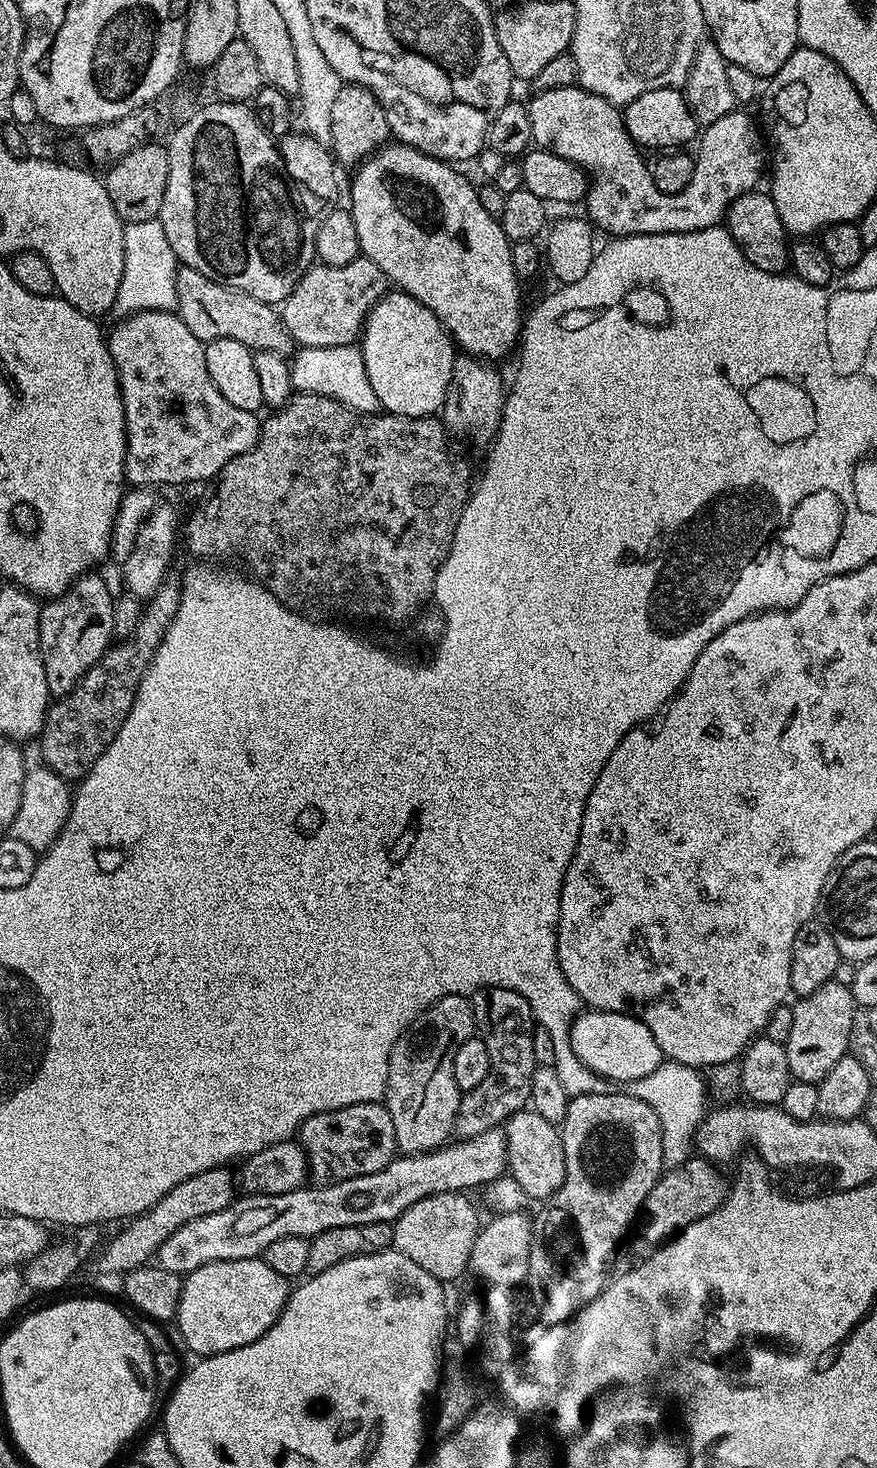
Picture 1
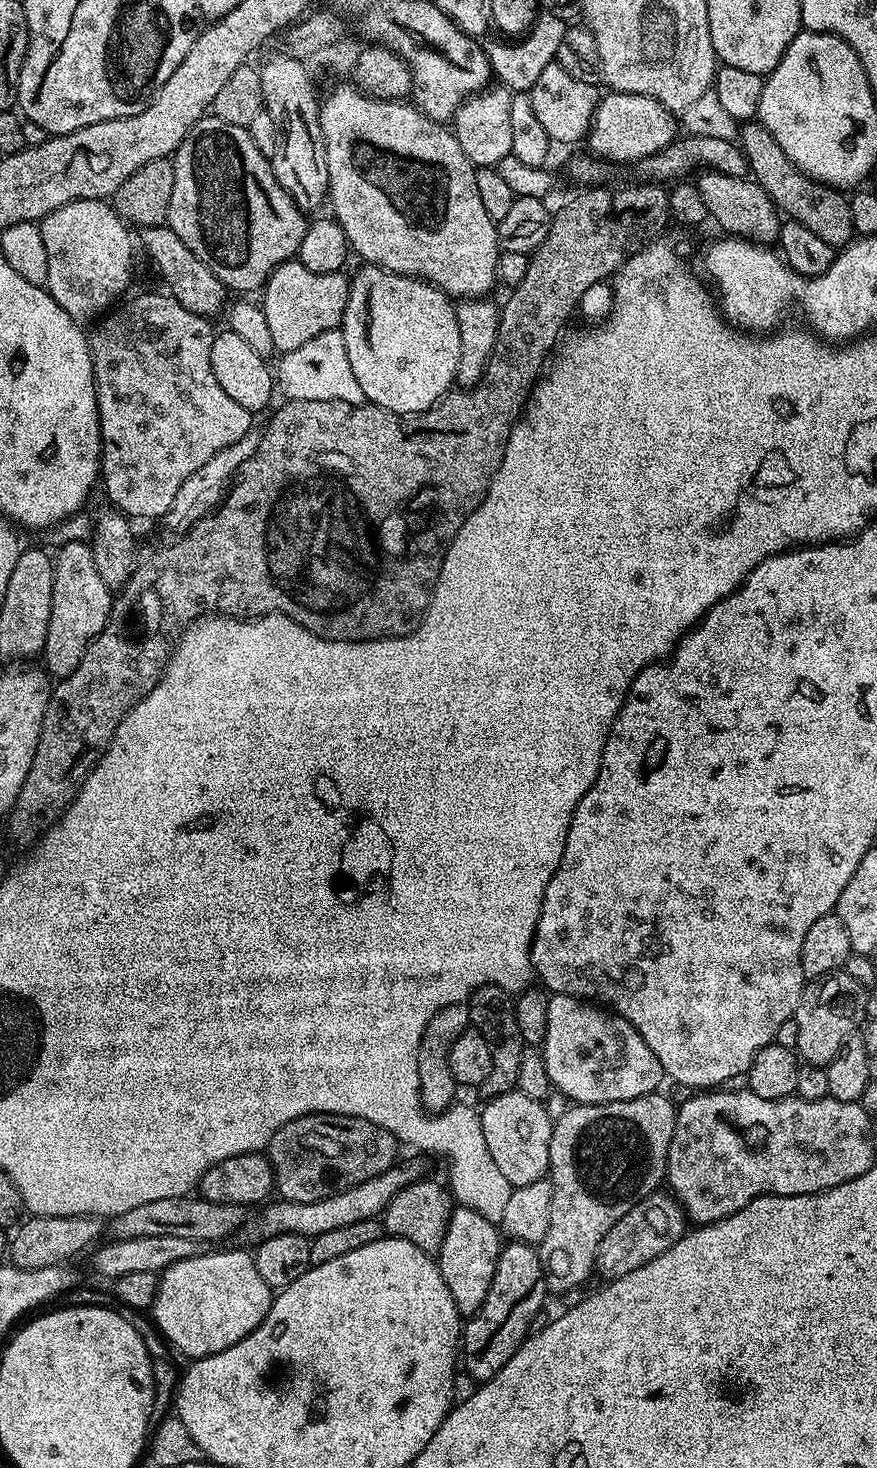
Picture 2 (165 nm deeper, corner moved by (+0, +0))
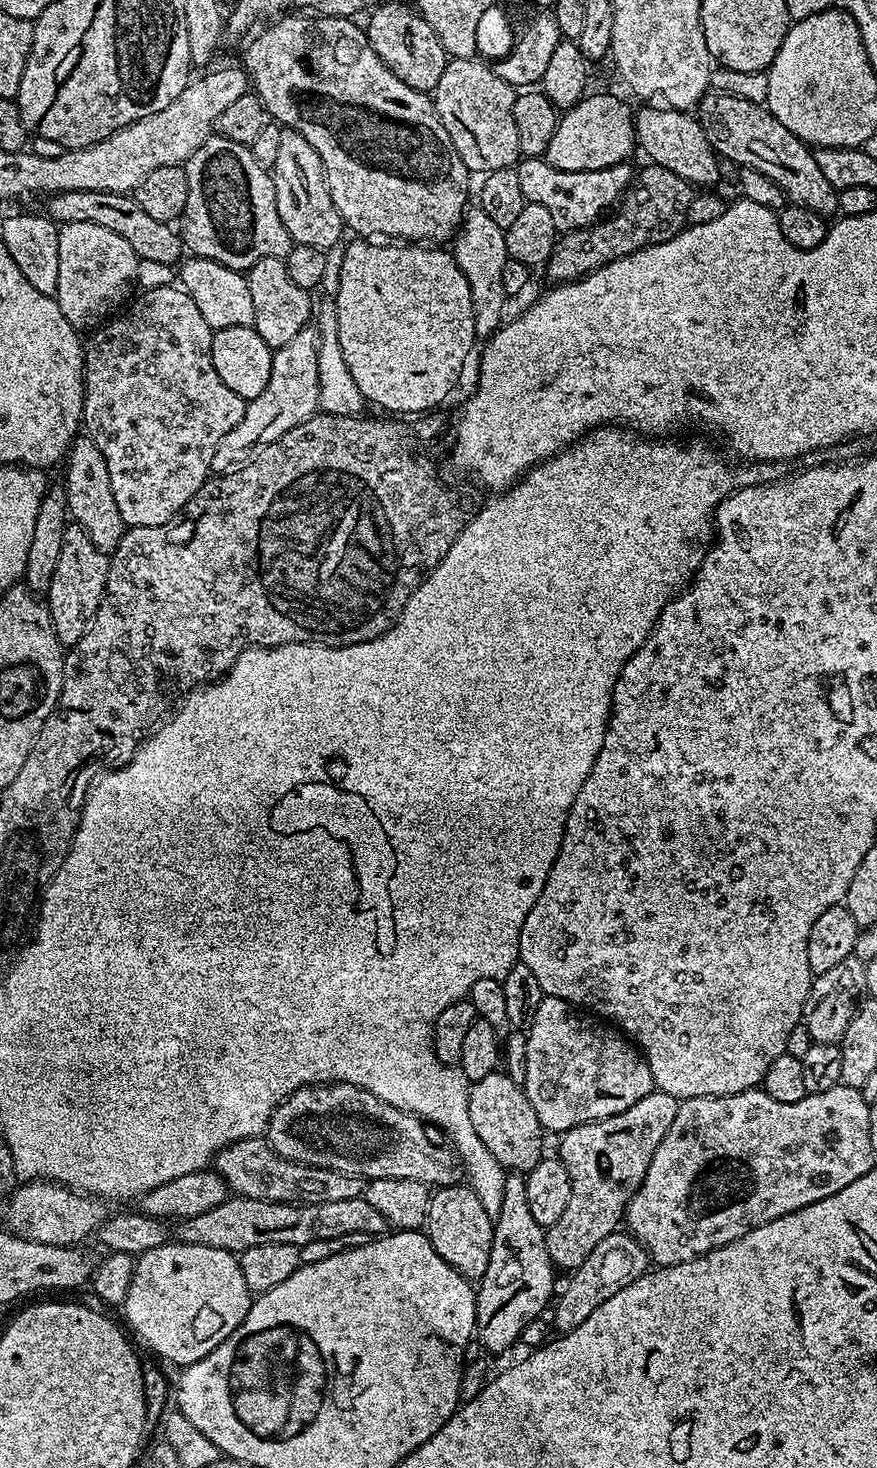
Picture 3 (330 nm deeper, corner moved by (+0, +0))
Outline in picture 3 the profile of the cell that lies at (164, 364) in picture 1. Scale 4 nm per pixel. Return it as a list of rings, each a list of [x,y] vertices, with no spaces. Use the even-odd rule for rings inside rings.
[[[179,286],[167,288],[150,288],[139,293],[115,318],[109,319],[103,326],[97,327],[87,337],[84,344],[84,415],[83,427],[86,434],[102,450],[102,458],[106,458],[106,470],[110,470],[110,486],[114,490],[114,502],[118,502],[118,511],[122,514],[125,525],[133,528],[142,526],[158,526],[183,513],[185,506],[194,498],[194,494],[209,479],[213,471],[212,459],[214,450],[218,450],[218,442],[242,422],[245,401],[228,389],[218,378],[218,370],[214,370],[212,361],[212,333],[214,329],[202,318],[198,306],[194,306],[194,298],[190,298]]]

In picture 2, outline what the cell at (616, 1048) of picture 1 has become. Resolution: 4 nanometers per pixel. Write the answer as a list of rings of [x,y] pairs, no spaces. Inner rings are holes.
[[[556,994],[549,999],[549,1020],[546,1022],[542,1055],[546,1062],[546,1074],[553,1089],[559,1095],[567,1096],[573,1105],[609,1104],[630,1098],[642,1098],[657,1091],[661,1087],[659,1084],[665,1083],[666,1080],[658,1058],[654,1058],[654,1050],[646,1046],[642,1034],[638,1034],[638,1030],[634,1030],[630,1022],[576,996]]]

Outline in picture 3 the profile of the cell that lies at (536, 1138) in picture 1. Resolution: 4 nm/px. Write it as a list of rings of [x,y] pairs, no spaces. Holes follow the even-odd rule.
[[[497,1070],[475,1081],[469,1087],[468,1101],[470,1123],[501,1168],[512,1174],[527,1174],[538,1166],[540,1160],[545,1159],[544,1127],[538,1122],[538,1114],[534,1114],[534,1106],[530,1106],[530,1098],[526,1098],[523,1087],[515,1084],[507,1071]]]

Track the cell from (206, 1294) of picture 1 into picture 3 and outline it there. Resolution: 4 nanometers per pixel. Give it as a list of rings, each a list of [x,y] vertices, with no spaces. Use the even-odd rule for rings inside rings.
[[[169,1242],[140,1253],[122,1311],[128,1319],[127,1327],[132,1327],[157,1352],[155,1355],[160,1360],[170,1359],[187,1366],[206,1358],[206,1354],[210,1354],[218,1345],[226,1342],[234,1330],[238,1330],[252,1309],[253,1299],[254,1293],[246,1286],[239,1259],[233,1253],[210,1246]]]

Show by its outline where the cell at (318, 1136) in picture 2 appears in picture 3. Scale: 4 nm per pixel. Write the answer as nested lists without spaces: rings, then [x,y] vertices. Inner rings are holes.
[[[251,1136],[226,1146],[216,1155],[214,1170],[228,1183],[237,1196],[249,1196],[255,1200],[269,1200],[283,1204],[321,1204],[342,1202],[346,1198],[360,1196],[362,1184],[357,1177],[343,1176],[341,1172],[312,1168],[308,1164],[295,1164],[282,1158],[267,1139]]]

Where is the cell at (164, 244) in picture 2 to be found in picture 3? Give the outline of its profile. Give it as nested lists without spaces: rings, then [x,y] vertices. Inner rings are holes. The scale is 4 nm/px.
[[[74,190],[73,192],[57,191],[48,200],[46,215],[49,220],[57,225],[70,222],[94,222],[98,226],[106,226],[126,238],[130,246],[134,246],[137,256],[141,260],[153,260],[154,262],[166,262],[173,266],[179,265],[182,260],[182,236],[176,232],[171,223],[150,218],[142,206],[131,195],[119,192],[87,192],[86,190]]]

